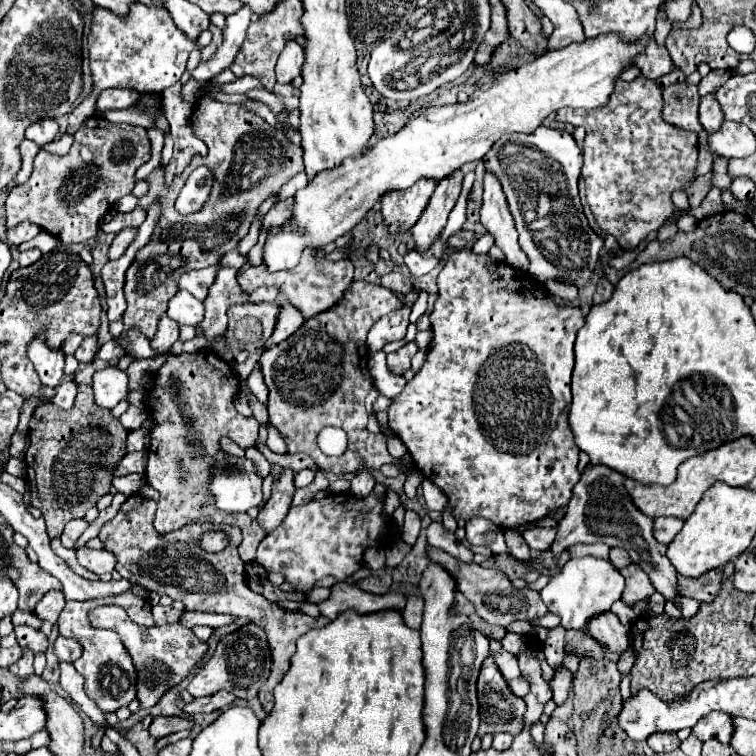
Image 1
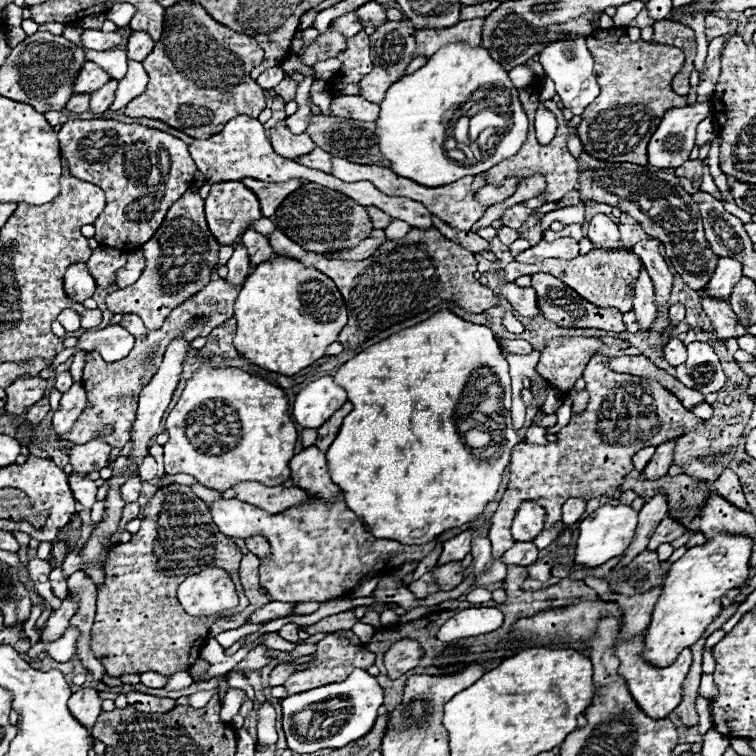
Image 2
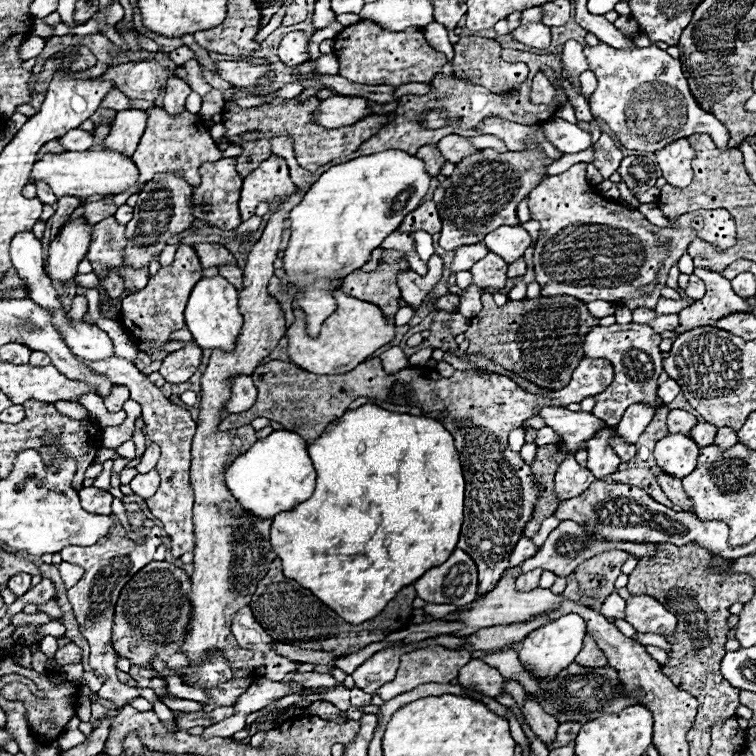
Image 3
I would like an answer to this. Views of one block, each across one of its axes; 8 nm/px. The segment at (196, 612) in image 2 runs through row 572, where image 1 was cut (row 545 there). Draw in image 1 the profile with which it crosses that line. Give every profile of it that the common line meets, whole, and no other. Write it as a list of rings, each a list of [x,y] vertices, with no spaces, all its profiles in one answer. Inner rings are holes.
[[[204,532],[200,536],[200,546],[206,552],[220,552],[228,546],[228,536],[226,532]]]

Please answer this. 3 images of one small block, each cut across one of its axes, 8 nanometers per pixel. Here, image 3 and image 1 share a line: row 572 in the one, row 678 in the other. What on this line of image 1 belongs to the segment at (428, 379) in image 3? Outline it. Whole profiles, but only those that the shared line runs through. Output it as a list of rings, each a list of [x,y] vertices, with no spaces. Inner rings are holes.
[[[492,656],[482,664],[478,676],[478,700],[480,700],[480,730],[478,736],[496,734],[500,730],[520,734],[524,728],[526,704],[514,696],[502,674],[496,670]]]

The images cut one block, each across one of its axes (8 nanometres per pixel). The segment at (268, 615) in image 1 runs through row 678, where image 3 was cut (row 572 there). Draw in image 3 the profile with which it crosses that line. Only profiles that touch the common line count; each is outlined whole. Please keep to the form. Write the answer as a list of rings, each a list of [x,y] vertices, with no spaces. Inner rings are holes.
[[[274,560],[268,568],[268,574],[260,580],[260,584],[258,584],[258,588],[252,596],[250,608],[256,616],[256,620],[262,624],[262,628],[276,642],[288,642],[288,644],[302,646],[302,648],[324,650],[324,652],[332,652],[334,656],[346,656],[346,654],[352,654],[352,652],[358,652],[358,650],[366,648],[368,644],[382,642],[392,632],[404,630],[410,624],[410,618],[412,618],[414,598],[416,598],[414,586],[406,586],[372,620],[368,620],[364,624],[358,624],[358,626],[348,624],[336,612],[332,612],[332,608],[328,608],[316,596],[312,596],[310,590],[306,590],[300,584],[296,584],[294,580],[286,578],[280,570],[280,562]]]

